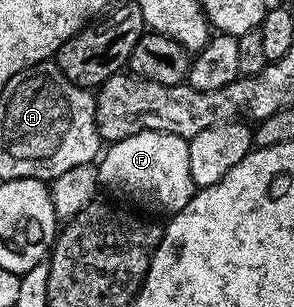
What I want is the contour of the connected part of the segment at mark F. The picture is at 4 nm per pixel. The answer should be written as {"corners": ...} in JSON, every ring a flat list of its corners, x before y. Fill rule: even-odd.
{"corners":[[145,130,119,142,111,142,105,147,104,153,97,163,98,181,103,187,111,186,118,194,127,194,138,206,159,210,160,213,166,214,165,216,179,214,194,199,196,193,192,172,188,170,189,147,189,141,181,138,179,134,159,130]]}

